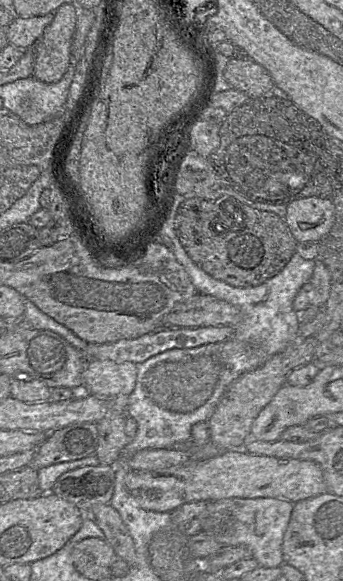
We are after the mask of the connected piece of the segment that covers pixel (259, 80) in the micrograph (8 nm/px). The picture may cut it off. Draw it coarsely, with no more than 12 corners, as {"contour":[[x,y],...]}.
{"contour":[[248,57],[229,58],[224,77],[249,99],[275,87],[269,71]]}

